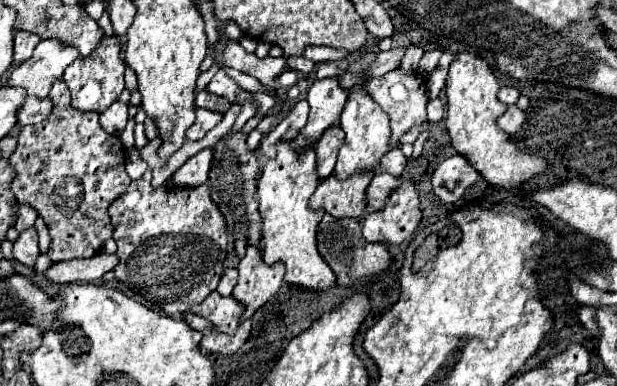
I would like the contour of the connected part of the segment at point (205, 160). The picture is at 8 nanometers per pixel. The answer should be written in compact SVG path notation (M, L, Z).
M211 147L199 151L197 155L193 155L191 159L187 159L171 177L169 185L175 187L197 187L201 183L207 181L209 177L209 169L213 163L213 153Z

